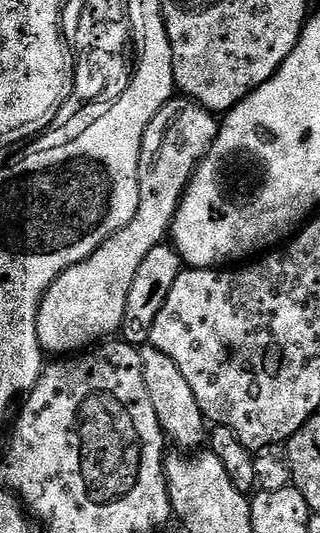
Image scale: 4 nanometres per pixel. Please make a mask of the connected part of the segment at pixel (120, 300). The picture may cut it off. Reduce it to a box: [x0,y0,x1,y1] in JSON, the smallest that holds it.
[35,98,220,358]

